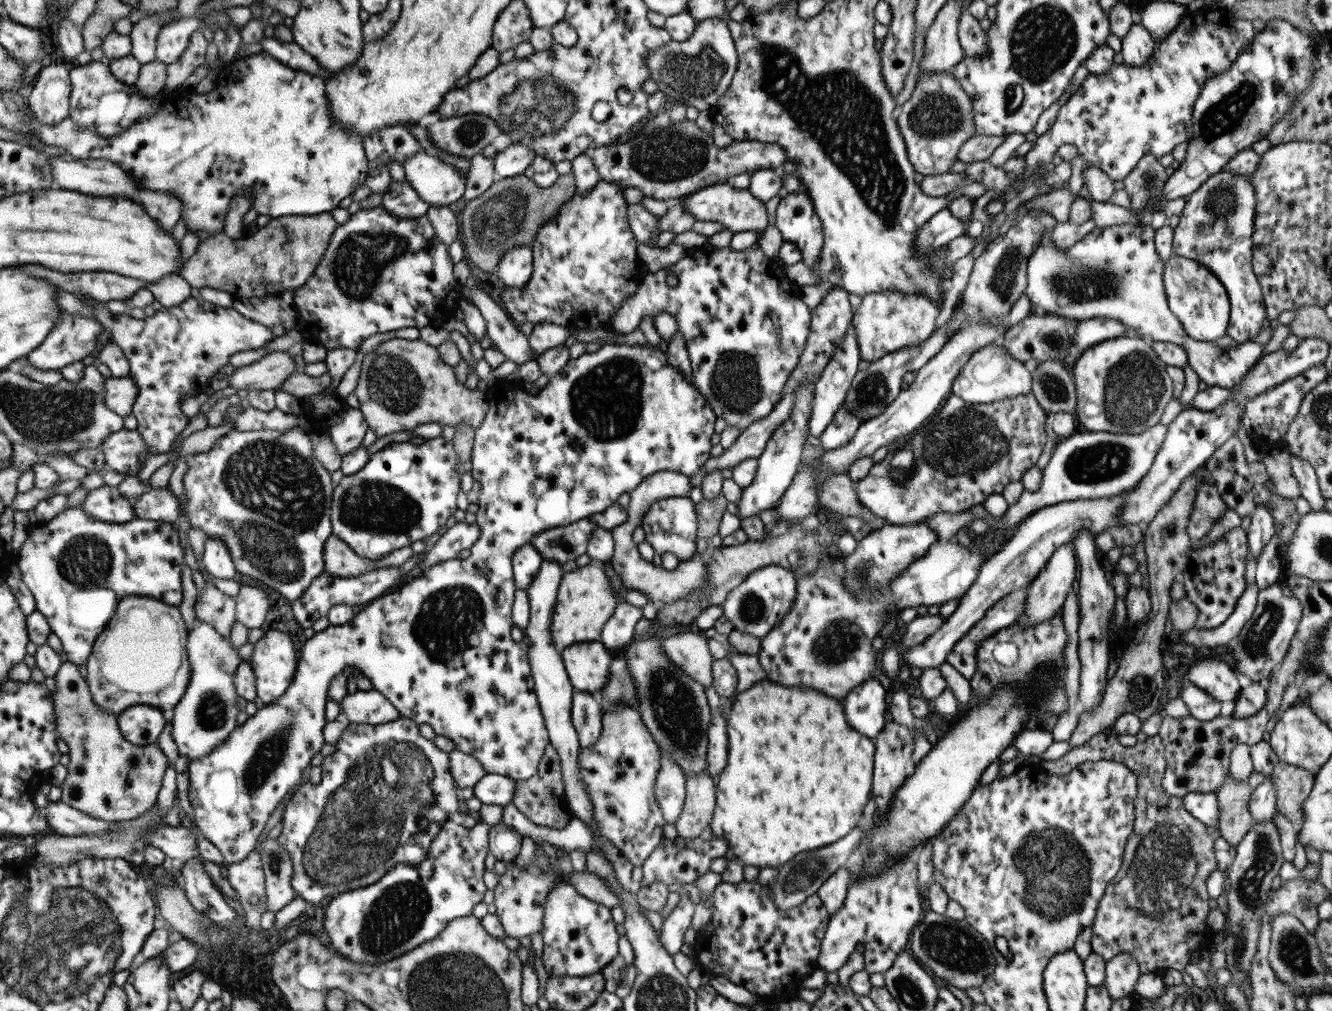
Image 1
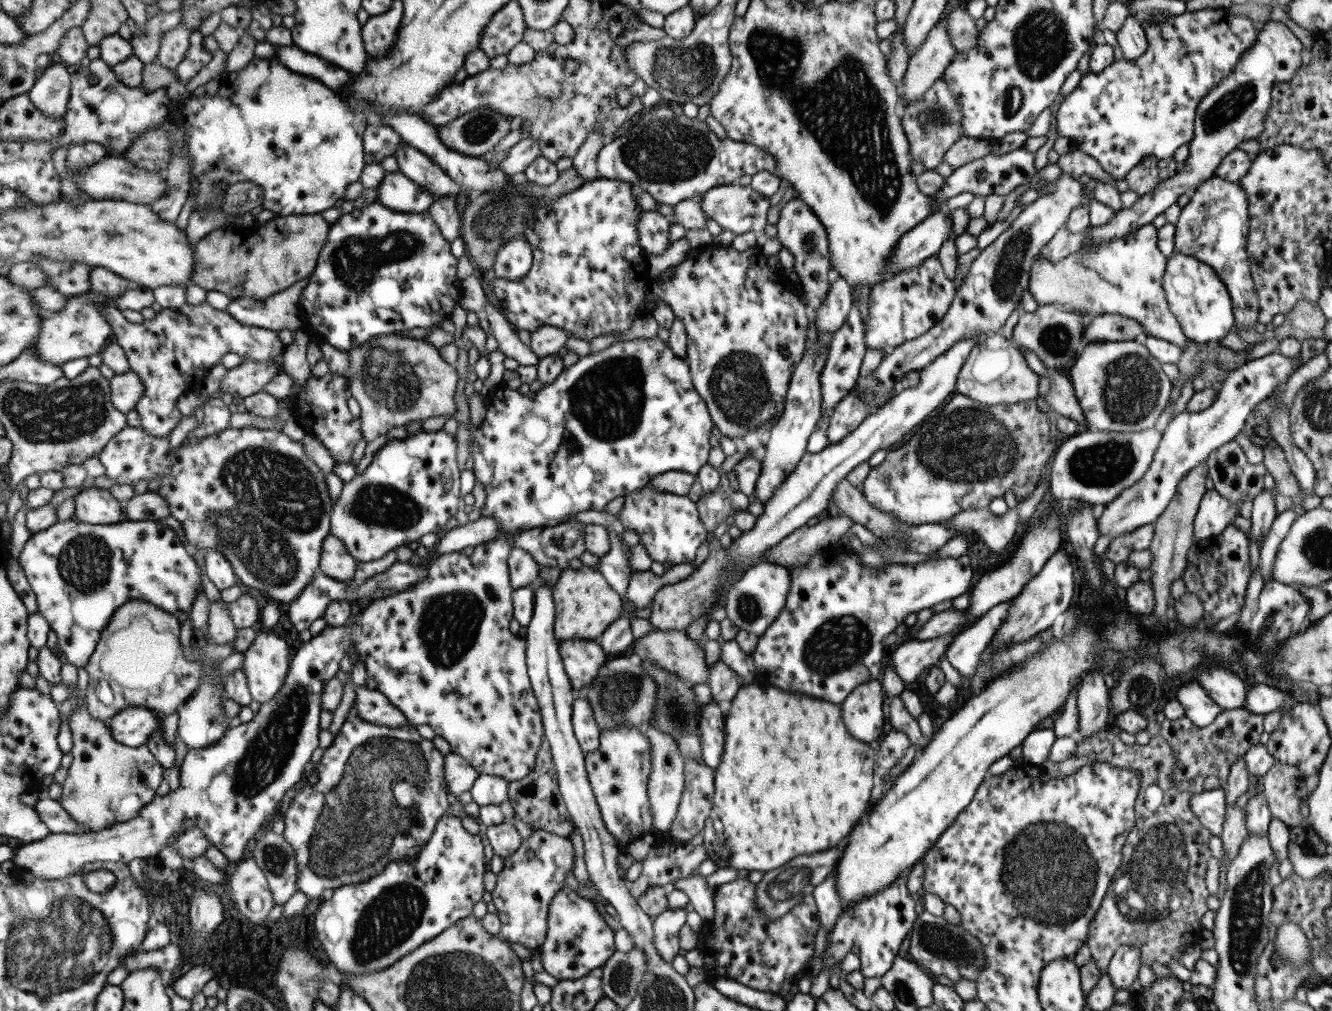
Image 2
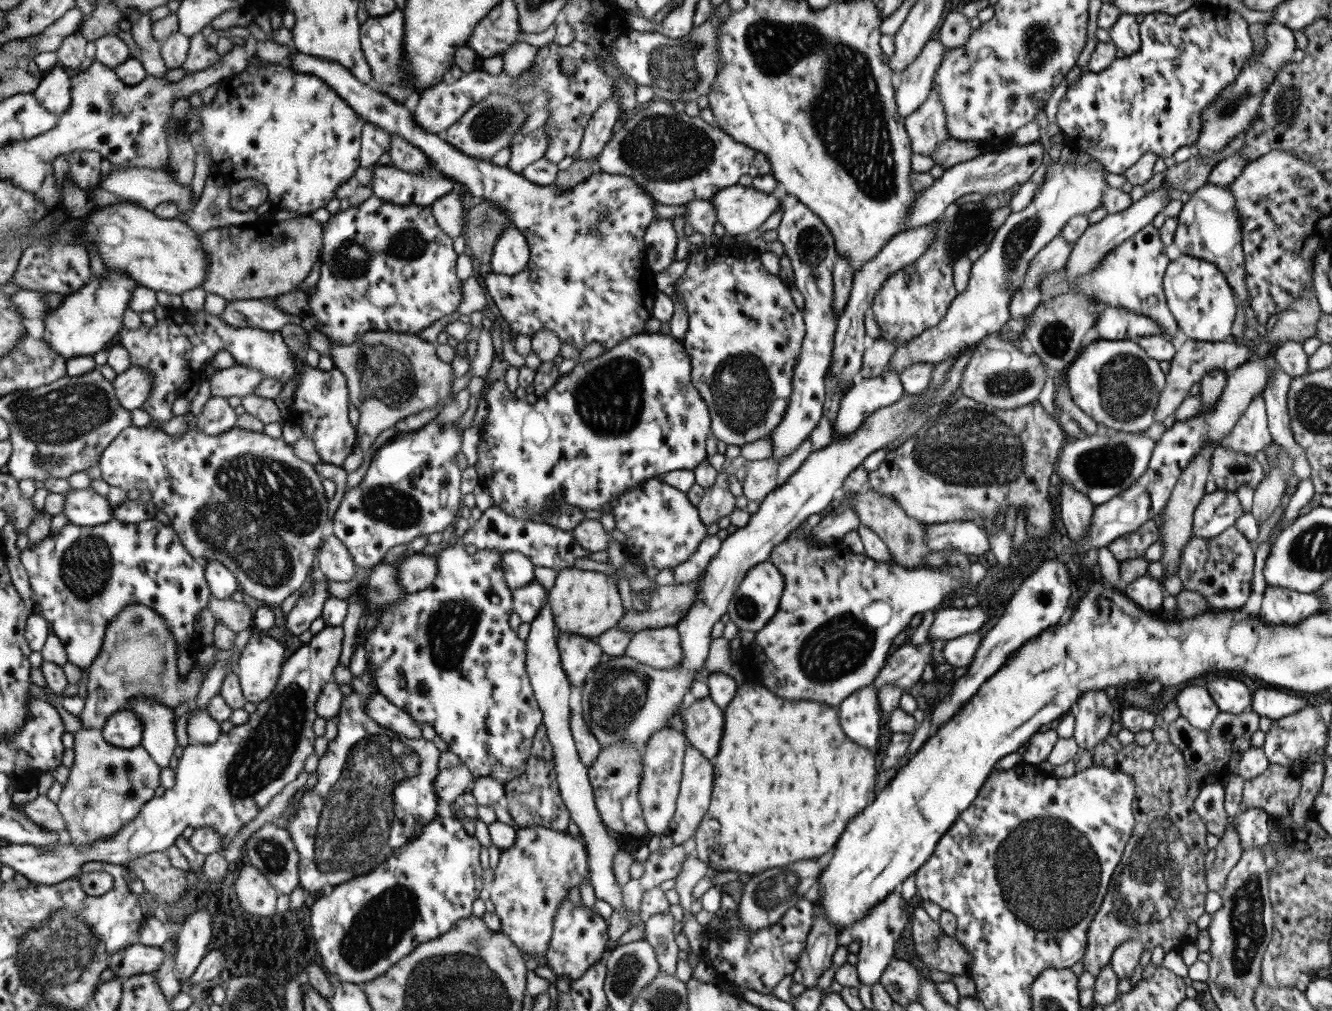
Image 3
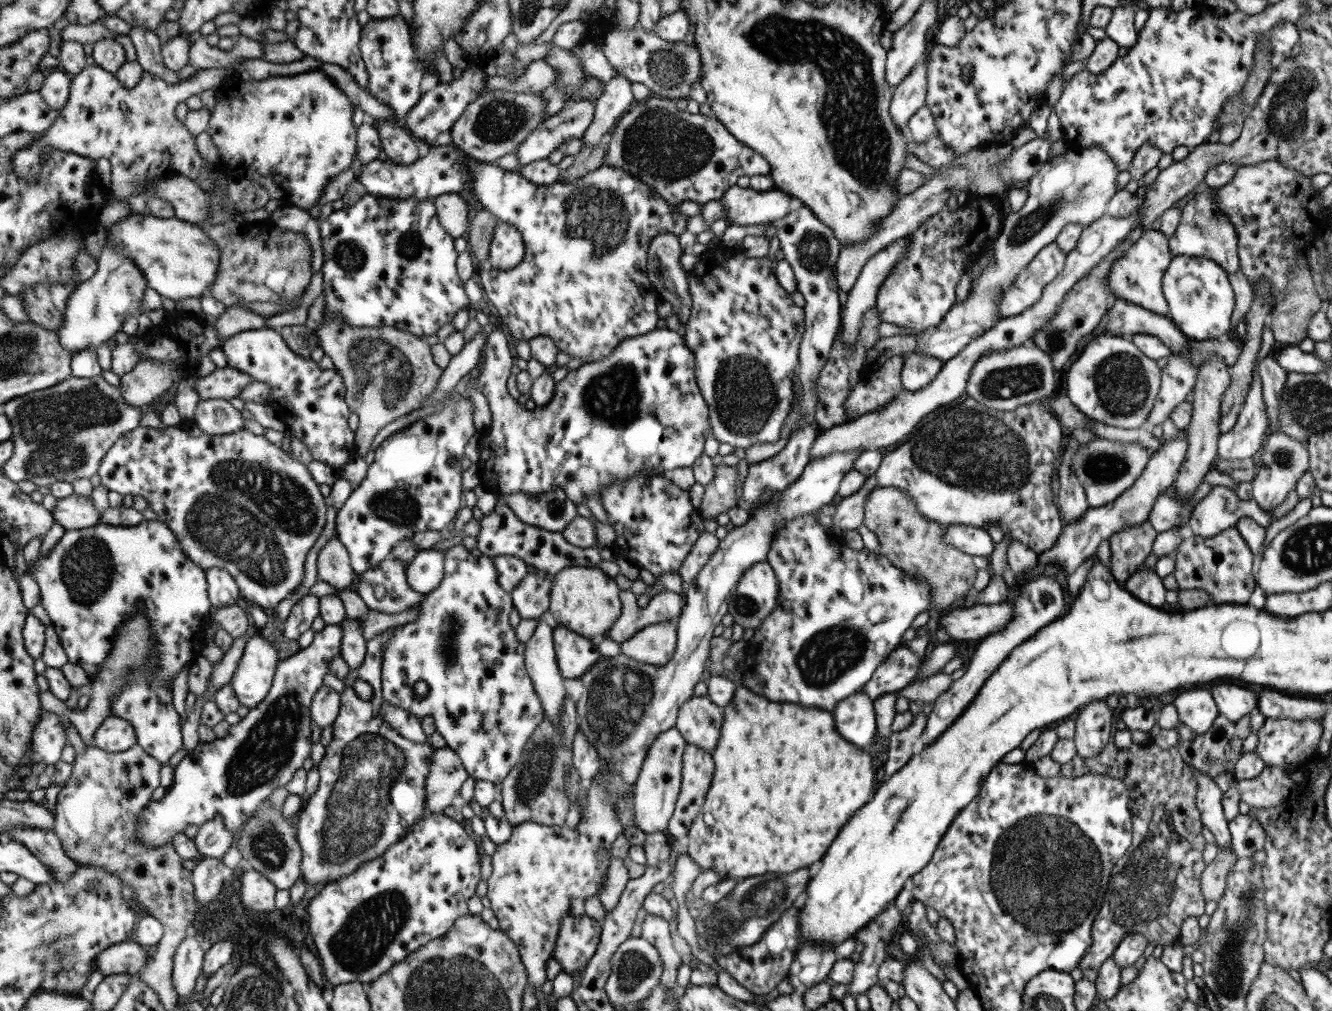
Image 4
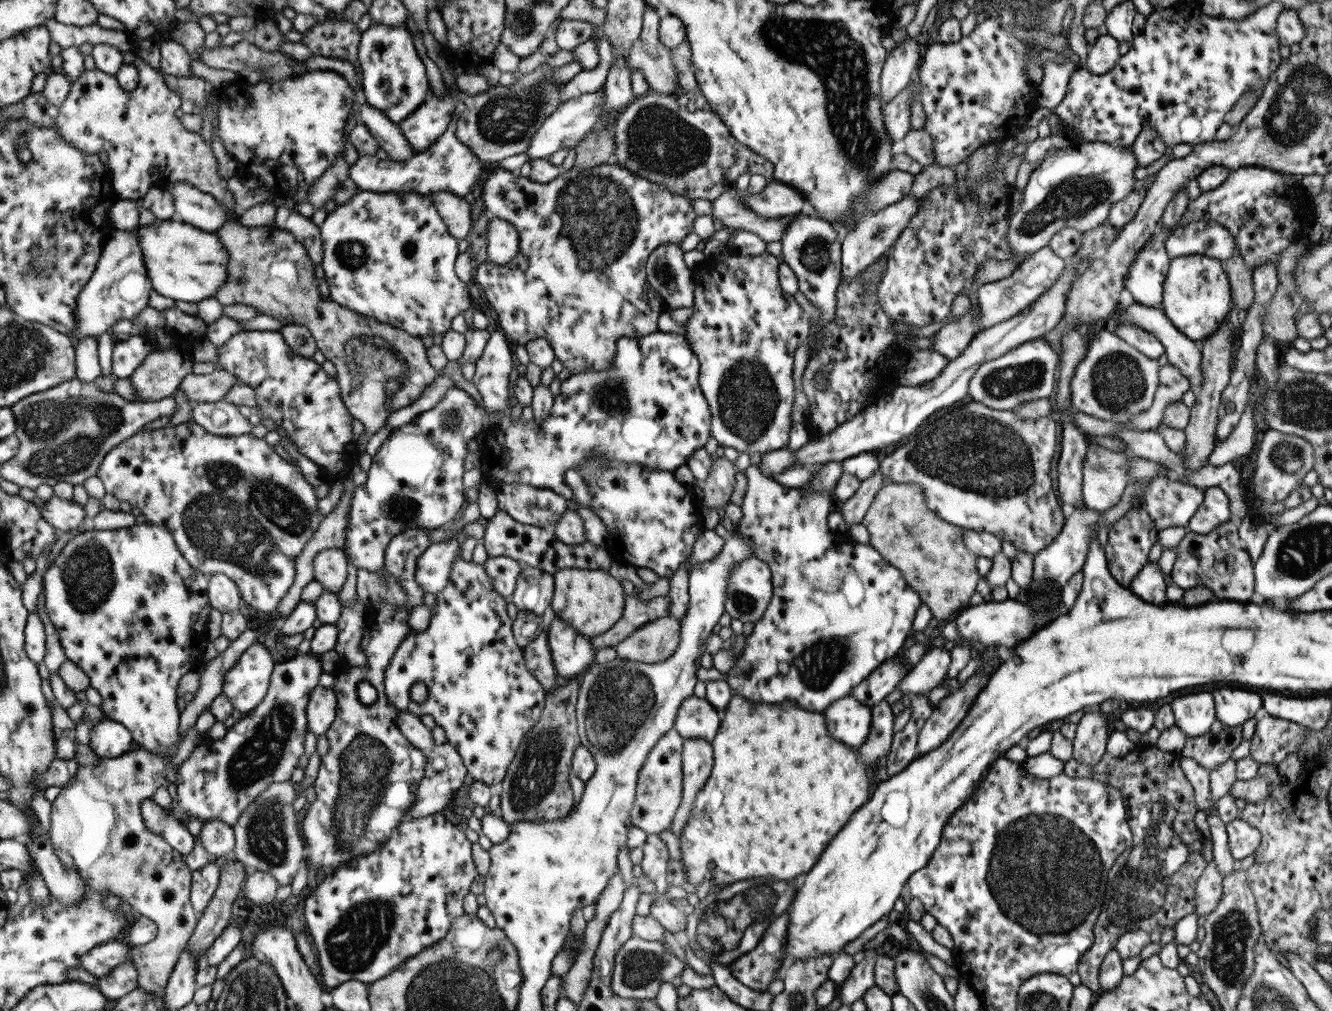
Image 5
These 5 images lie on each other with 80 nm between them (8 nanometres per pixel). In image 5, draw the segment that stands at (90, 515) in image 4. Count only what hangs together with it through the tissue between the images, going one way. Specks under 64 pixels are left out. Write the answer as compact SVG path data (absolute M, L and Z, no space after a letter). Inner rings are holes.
M54 495L42 506L42 517L62 533L74 531L85 522L83 504Z

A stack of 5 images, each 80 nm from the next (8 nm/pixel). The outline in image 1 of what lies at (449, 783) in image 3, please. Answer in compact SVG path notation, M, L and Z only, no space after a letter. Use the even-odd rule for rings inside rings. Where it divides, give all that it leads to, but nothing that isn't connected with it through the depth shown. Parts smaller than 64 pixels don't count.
M457 750L449 753L450 771L456 786L462 788L474 788L474 786L489 772L470 754Z

